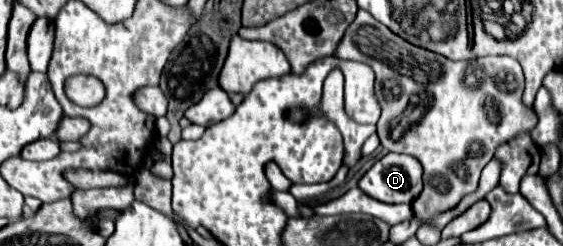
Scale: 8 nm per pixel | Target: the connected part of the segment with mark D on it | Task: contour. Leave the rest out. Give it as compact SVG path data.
M387 154L371 166L357 186L371 198L387 204L411 204L423 190L421 164L407 154Z

